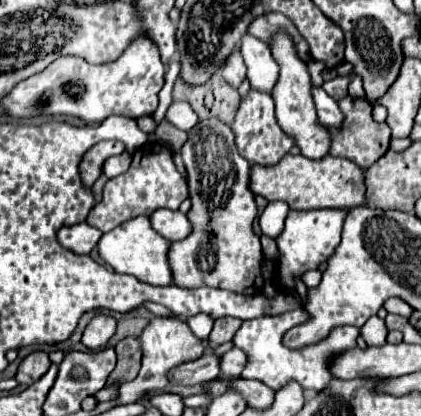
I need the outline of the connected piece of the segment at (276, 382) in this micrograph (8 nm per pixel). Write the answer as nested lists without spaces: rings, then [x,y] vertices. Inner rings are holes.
[[[296,308],[292,312],[286,314],[278,314],[278,316],[262,316],[244,320],[242,328],[236,332],[234,336],[234,344],[238,348],[242,348],[248,356],[248,364],[242,372],[242,378],[248,380],[260,380],[262,384],[266,384],[268,388],[282,388],[286,384],[286,380],[298,380],[305,390],[322,391],[326,388],[326,384],[332,380],[332,374],[328,372],[328,356],[334,356],[336,352],[344,352],[352,346],[356,346],[356,338],[358,338],[358,328],[354,326],[338,326],[334,328],[334,332],[330,332],[330,336],[326,336],[324,340],[300,348],[300,350],[292,350],[286,348],[282,344],[282,336],[309,319],[309,314],[304,308]]]

